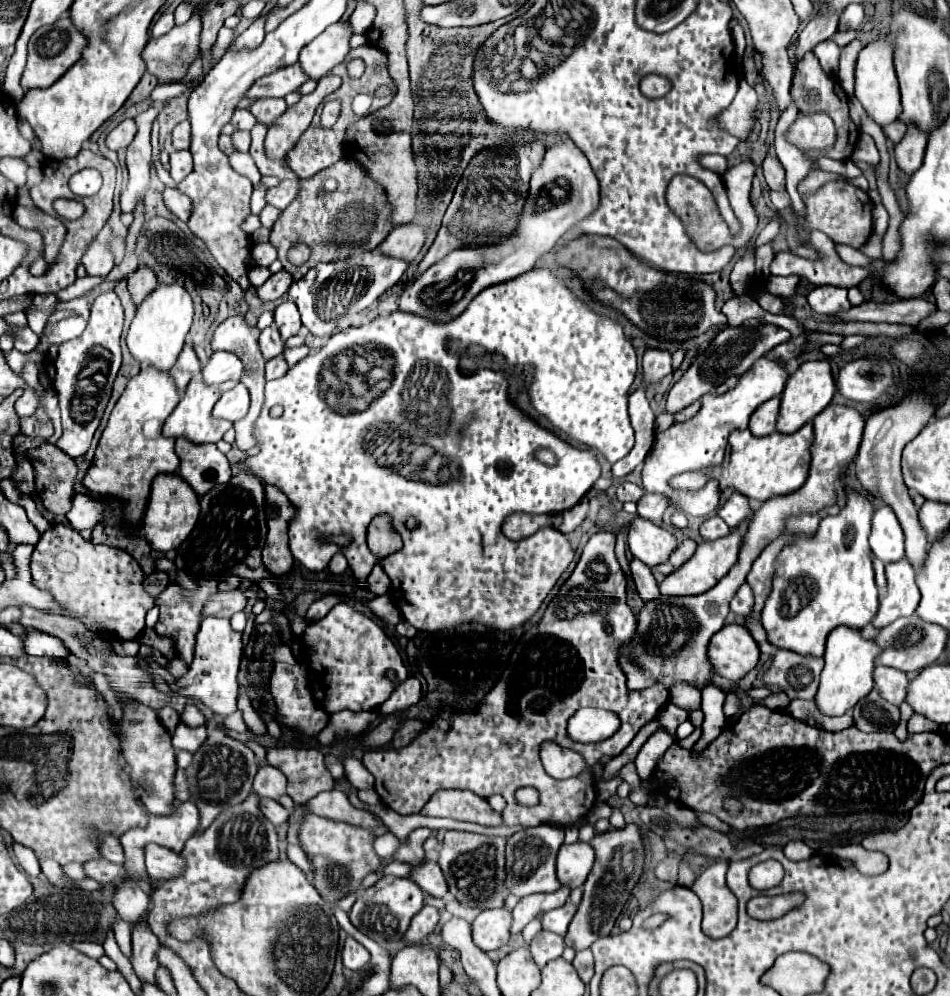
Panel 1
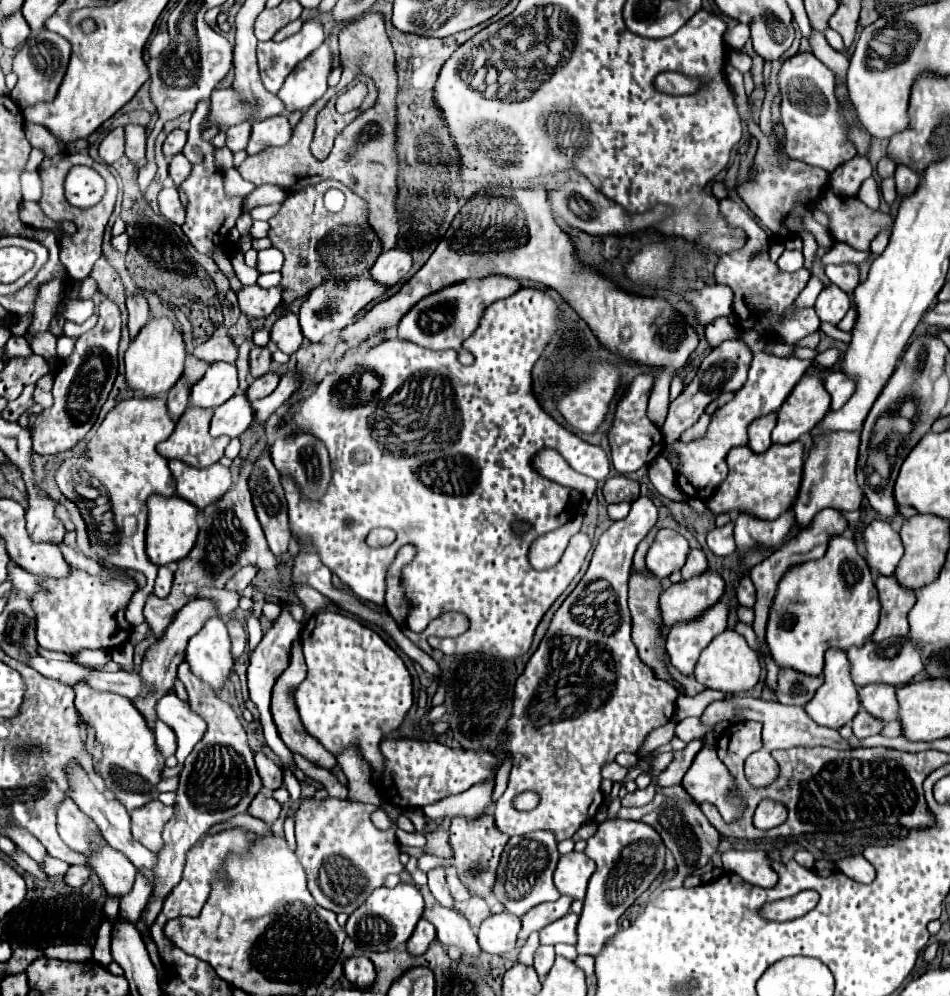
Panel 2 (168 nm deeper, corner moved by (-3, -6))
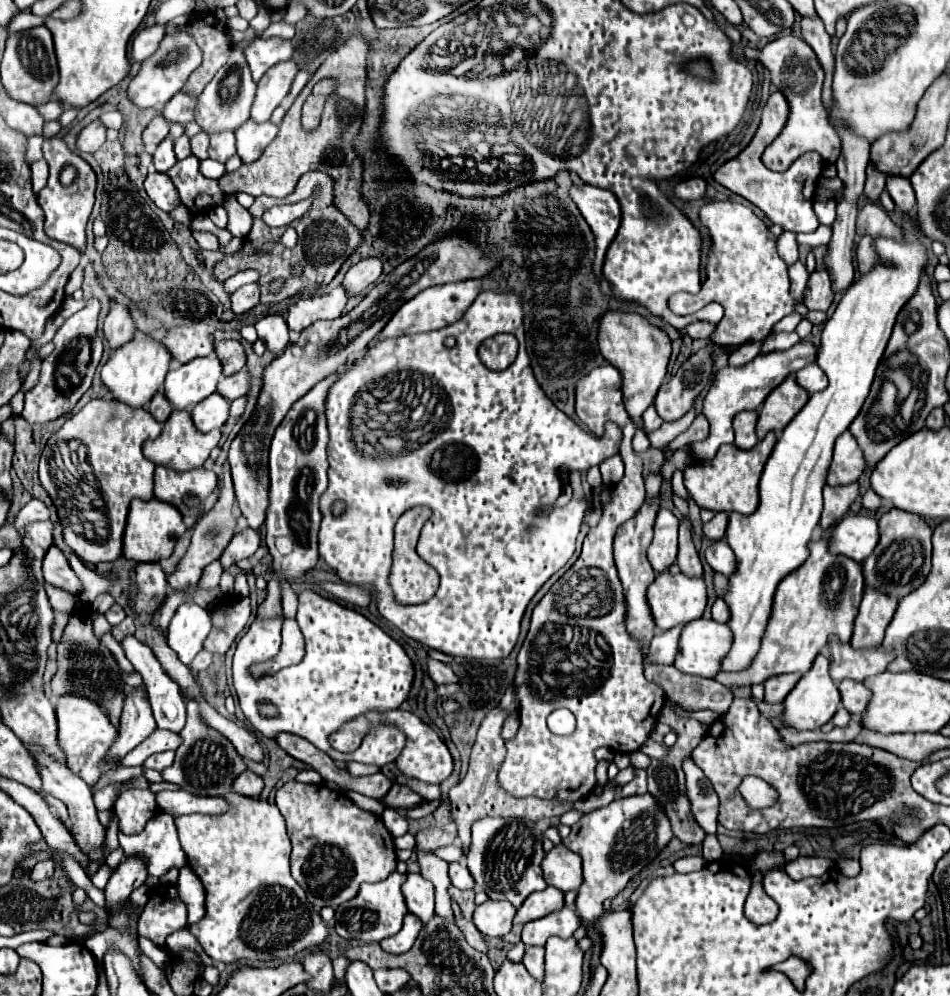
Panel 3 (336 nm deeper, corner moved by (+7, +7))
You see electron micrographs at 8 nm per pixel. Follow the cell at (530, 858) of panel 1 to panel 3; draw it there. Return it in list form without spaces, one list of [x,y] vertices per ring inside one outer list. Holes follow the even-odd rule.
[[[480,819],[472,825],[472,845],[466,855],[468,859],[468,869],[476,881],[476,889],[484,891],[492,901],[510,901],[514,907],[520,907],[522,901],[534,893],[546,889],[546,881],[542,877],[540,863],[544,859],[544,849],[542,849],[542,829],[528,819]]]

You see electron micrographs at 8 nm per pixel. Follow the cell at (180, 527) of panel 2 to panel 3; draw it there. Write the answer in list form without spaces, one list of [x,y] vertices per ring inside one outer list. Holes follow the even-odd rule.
[[[134,499],[130,505],[130,515],[128,515],[126,531],[124,531],[124,549],[122,549],[124,553],[122,555],[138,563],[160,561],[172,555],[174,545],[184,531],[186,531],[186,525],[182,521],[182,513],[174,505],[164,503],[160,499],[150,499],[150,501]]]

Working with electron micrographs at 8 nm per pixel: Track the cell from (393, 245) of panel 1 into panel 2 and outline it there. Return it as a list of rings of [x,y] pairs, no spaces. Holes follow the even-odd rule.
[[[388,250],[388,252],[378,256],[376,264],[370,270],[370,276],[378,284],[394,286],[408,274],[410,266],[412,266],[412,258],[410,258],[408,252]]]

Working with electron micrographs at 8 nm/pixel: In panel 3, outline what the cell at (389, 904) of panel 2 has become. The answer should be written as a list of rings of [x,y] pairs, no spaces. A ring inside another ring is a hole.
[[[392,871],[384,881],[380,883],[362,883],[358,889],[358,895],[350,901],[342,903],[336,909],[336,925],[334,931],[344,939],[360,939],[360,941],[382,941],[384,937],[396,935],[402,927],[402,919],[408,913],[406,903],[402,899],[402,883],[406,881],[406,875]]]

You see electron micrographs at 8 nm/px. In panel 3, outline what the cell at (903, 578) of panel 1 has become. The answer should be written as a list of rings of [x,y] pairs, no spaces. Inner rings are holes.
[[[866,587],[850,645],[876,647],[878,643],[882,643],[884,631],[892,621],[896,605],[898,605],[896,597],[884,595],[880,589],[874,589],[874,587]]]

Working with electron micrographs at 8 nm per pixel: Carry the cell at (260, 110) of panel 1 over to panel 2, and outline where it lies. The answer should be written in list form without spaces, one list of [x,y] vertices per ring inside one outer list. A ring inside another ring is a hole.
[[[272,116],[268,120],[254,122],[246,152],[248,152],[248,156],[254,156],[266,148],[284,146],[284,144],[288,144],[290,134],[292,134],[292,128],[290,128],[286,116]]]

